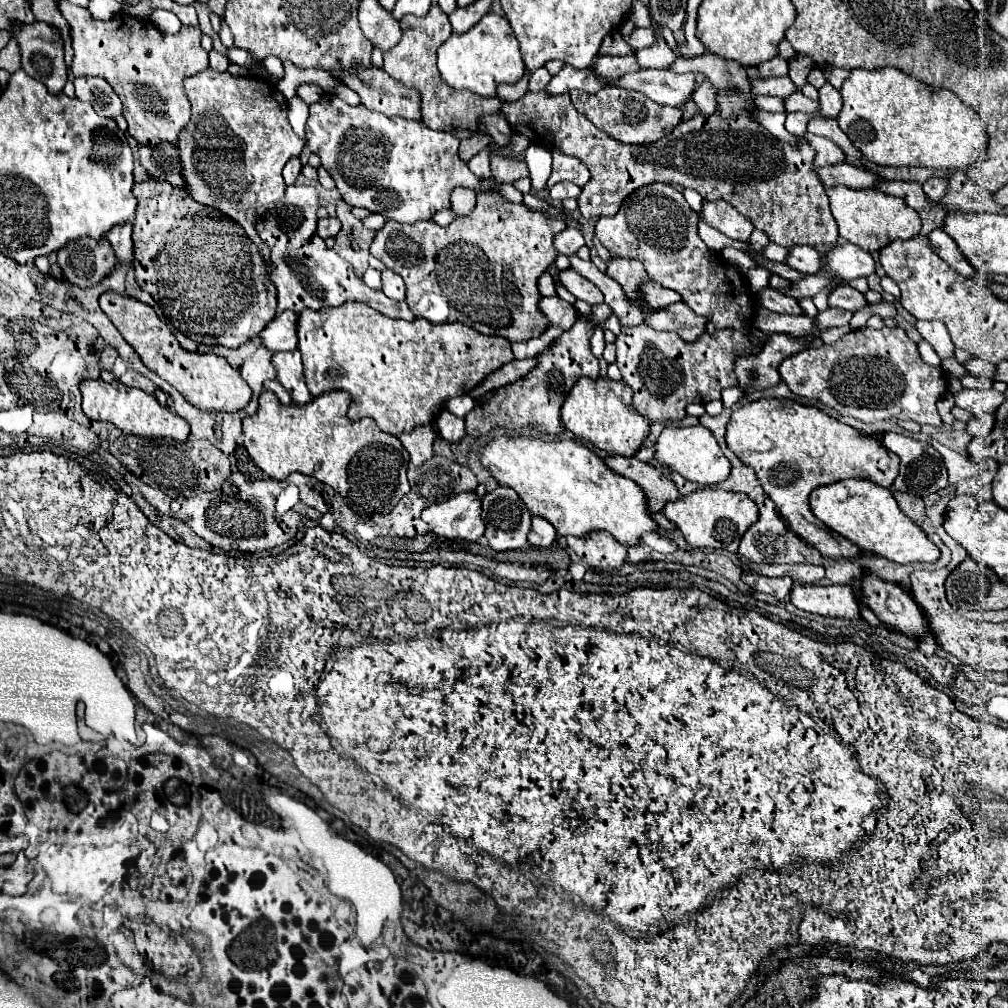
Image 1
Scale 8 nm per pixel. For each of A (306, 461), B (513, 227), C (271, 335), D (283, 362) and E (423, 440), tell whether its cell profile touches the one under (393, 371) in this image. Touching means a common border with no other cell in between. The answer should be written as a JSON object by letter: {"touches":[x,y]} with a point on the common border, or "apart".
{"A":{"touches":[348,407]},"B":{"touches":[466,326]},"C":{"touches":[296,331]},"D":{"touches":[303,372]},"E":{"touches":[416,427]}}

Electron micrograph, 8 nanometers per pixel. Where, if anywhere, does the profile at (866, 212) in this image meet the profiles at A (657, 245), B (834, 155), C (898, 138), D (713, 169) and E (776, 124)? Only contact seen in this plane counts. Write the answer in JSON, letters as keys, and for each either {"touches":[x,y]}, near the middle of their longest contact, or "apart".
{"A":"apart","B":"apart","C":"apart","D":{"touches":[832,213]},"E":"apart"}

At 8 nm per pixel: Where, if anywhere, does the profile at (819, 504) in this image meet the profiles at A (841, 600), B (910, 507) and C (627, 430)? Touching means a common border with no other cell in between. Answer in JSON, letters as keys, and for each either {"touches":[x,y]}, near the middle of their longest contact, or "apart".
{"A":"apart","B":{"touches":[902,511]},"C":"apart"}

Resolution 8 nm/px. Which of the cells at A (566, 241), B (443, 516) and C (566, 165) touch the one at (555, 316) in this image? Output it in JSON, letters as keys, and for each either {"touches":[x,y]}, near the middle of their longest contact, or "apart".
{"A":"apart","B":"apart","C":"apart"}

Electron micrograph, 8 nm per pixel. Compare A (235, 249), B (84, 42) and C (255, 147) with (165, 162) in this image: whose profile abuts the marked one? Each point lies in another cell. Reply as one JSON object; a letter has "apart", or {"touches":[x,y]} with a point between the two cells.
{"A":{"touches":[169,183]},"B":{"touches":[159,141]},"C":{"touches":[182,167]}}

